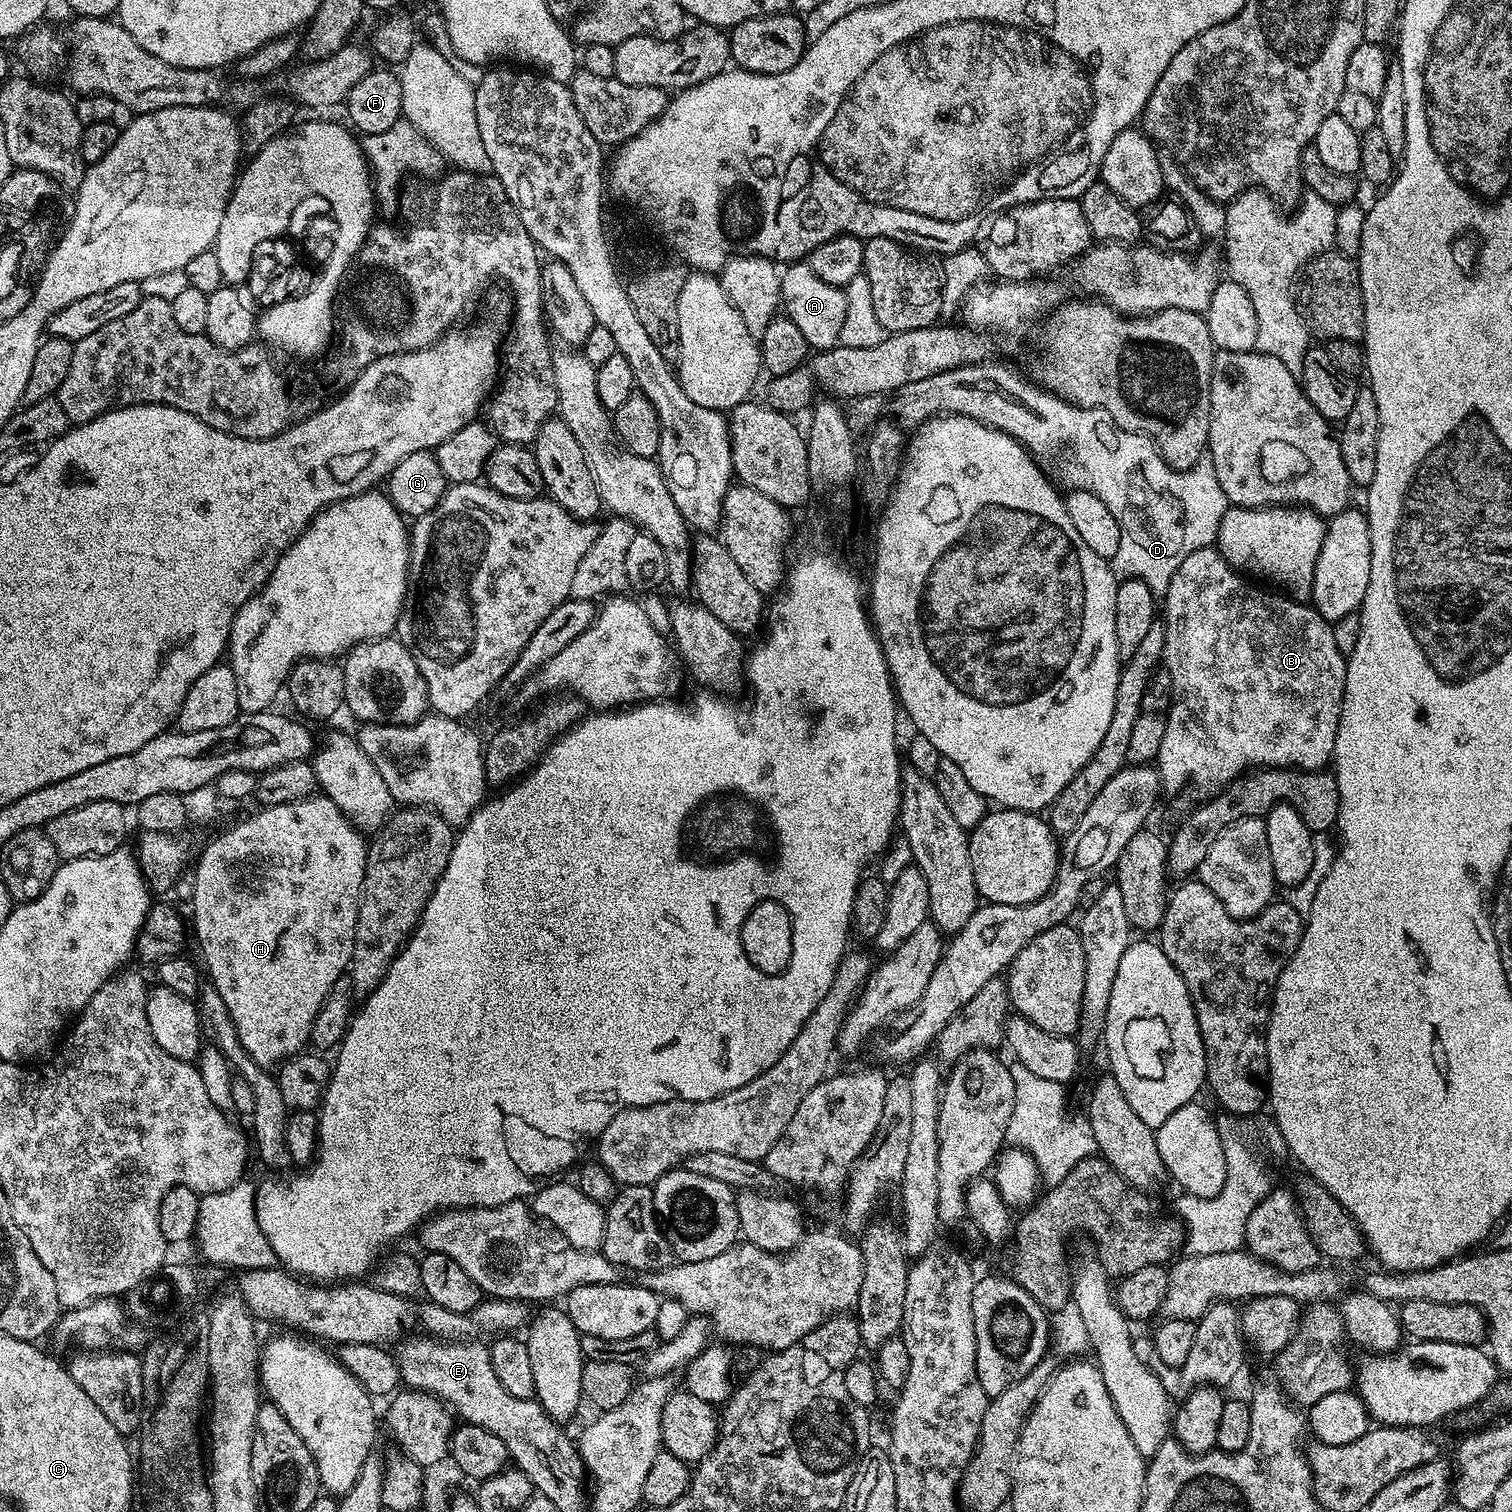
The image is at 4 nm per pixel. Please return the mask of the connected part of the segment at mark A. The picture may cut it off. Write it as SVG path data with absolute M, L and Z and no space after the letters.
M792 262L780 273L780 302L783 315L788 316L794 326L798 326L809 349L823 350L839 345L842 321L846 319L846 294L843 288L822 282L822 278L810 270L807 262Z

